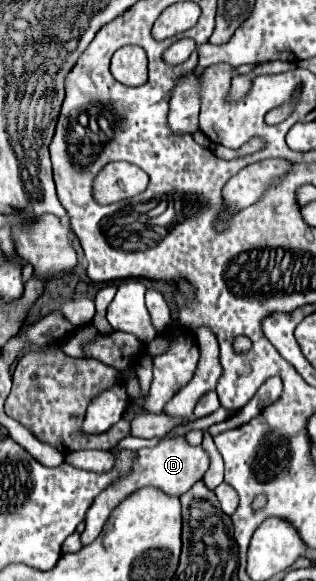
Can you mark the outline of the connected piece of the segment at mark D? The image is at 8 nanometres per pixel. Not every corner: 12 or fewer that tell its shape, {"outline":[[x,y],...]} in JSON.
{"outline":[[184,436],[138,450],[130,476],[110,484],[86,514],[82,546],[110,512],[152,486],[182,496],[208,470],[202,446]]}

